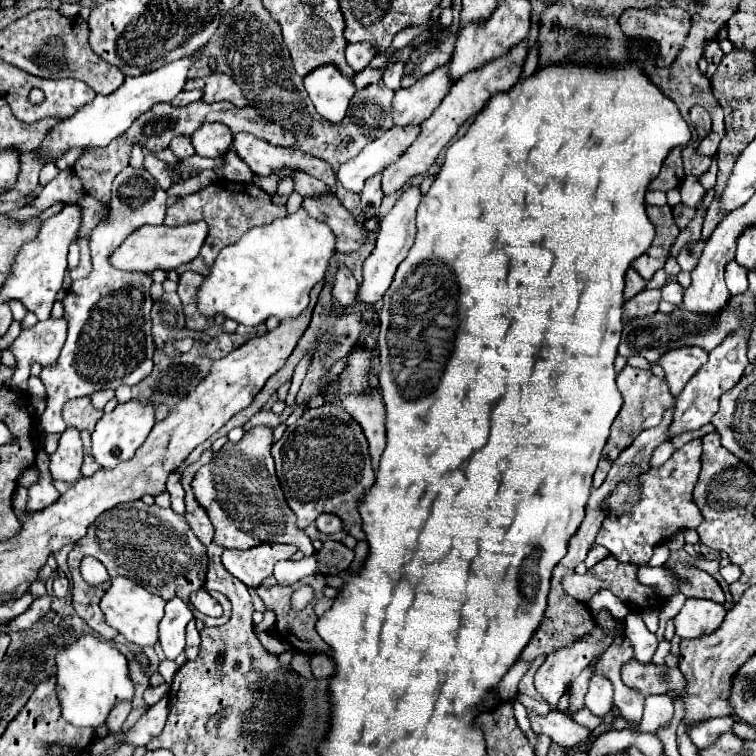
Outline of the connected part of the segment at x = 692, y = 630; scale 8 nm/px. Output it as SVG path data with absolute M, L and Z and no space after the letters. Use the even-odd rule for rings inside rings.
M686 600L678 616L674 616L676 634L686 640L700 638L700 634L710 634L712 630L718 630L724 614L726 608L712 600Z

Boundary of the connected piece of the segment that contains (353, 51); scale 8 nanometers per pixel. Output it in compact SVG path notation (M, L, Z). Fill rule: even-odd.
M358 42L358 44L346 46L346 62L356 72L364 70L374 56L376 56L376 48L370 46L368 42Z

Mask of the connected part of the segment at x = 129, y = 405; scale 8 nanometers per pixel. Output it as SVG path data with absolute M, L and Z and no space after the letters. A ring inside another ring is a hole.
M130 400L126 404L118 404L110 414L104 414L94 432L92 432L92 456L94 460L106 468L112 470L120 462L126 462L134 456L136 448L146 440L154 426L154 406L148 400Z

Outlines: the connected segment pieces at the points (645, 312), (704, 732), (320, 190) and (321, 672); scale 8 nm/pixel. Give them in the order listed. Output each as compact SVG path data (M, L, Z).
M644 290L636 294L632 300L624 302L624 318L638 318L638 316L650 316L658 310L660 302L660 290Z
M732 716L714 718L714 720L708 720L708 722L692 726L688 730L688 736L696 744L696 748L704 750L704 748L712 746L712 742L716 742L716 738L720 738L720 734L732 732L732 726L734 726L734 718Z
M294 170L291 177L294 181L294 190L300 193L303 198L319 196L330 191L324 182L299 170Z
M312 656L312 672L316 678L330 678L334 672L332 660L328 656Z

